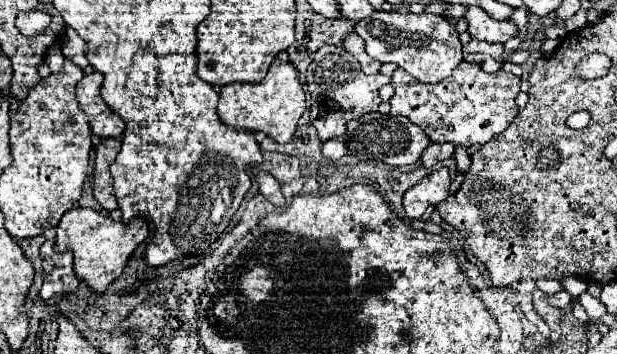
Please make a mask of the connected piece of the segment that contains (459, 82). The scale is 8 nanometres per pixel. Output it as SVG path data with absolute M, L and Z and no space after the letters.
M460 62L452 76L438 84L422 84L402 68L394 70L392 86L396 90L390 100L392 116L406 116L420 126L432 142L452 142L454 146L486 144L516 118L516 96L520 92L520 78L504 70L488 74L478 64Z

